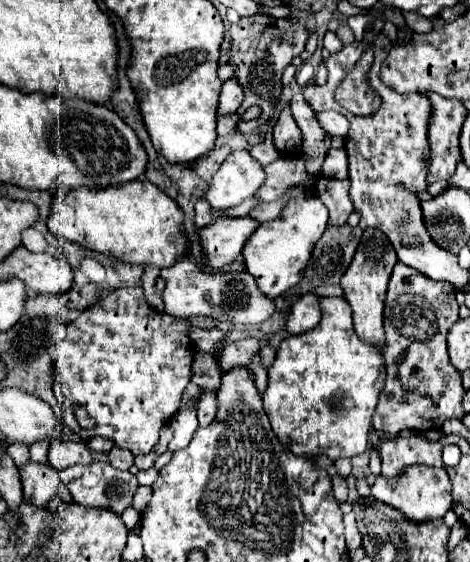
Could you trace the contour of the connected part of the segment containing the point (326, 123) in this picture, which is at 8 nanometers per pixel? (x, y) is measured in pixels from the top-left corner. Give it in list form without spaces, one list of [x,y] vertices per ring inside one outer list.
[[[334,110],[320,112],[318,120],[330,136],[346,136],[348,134],[348,120],[340,112],[334,112]]]

